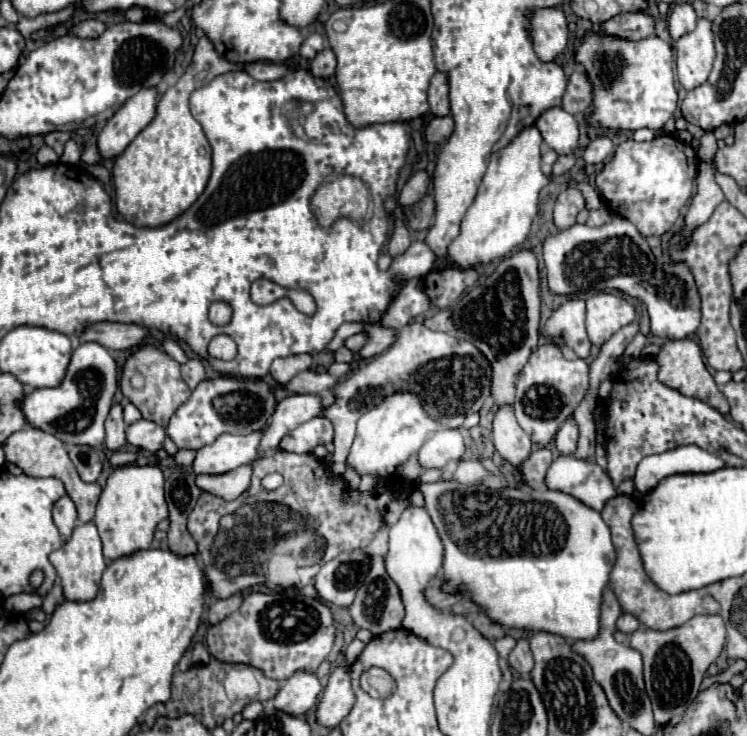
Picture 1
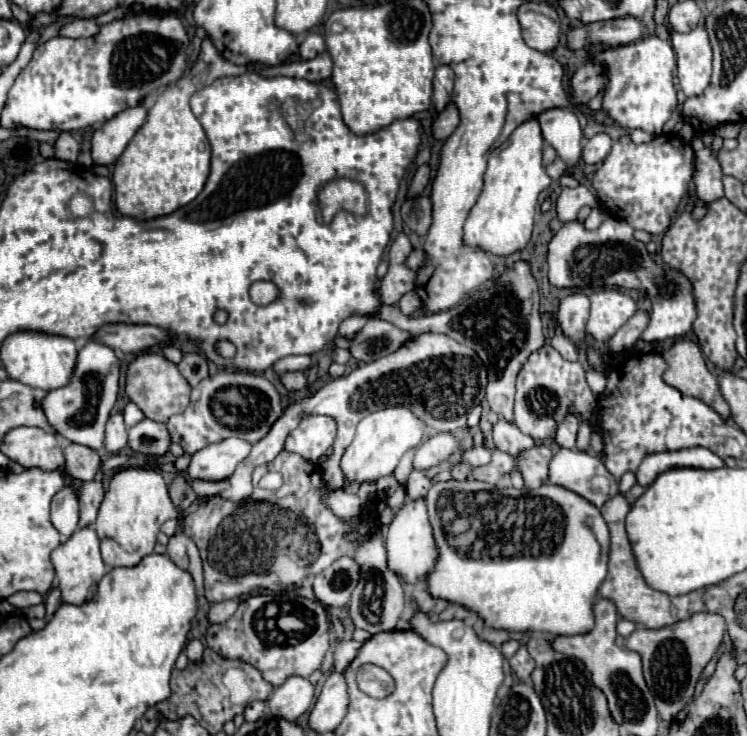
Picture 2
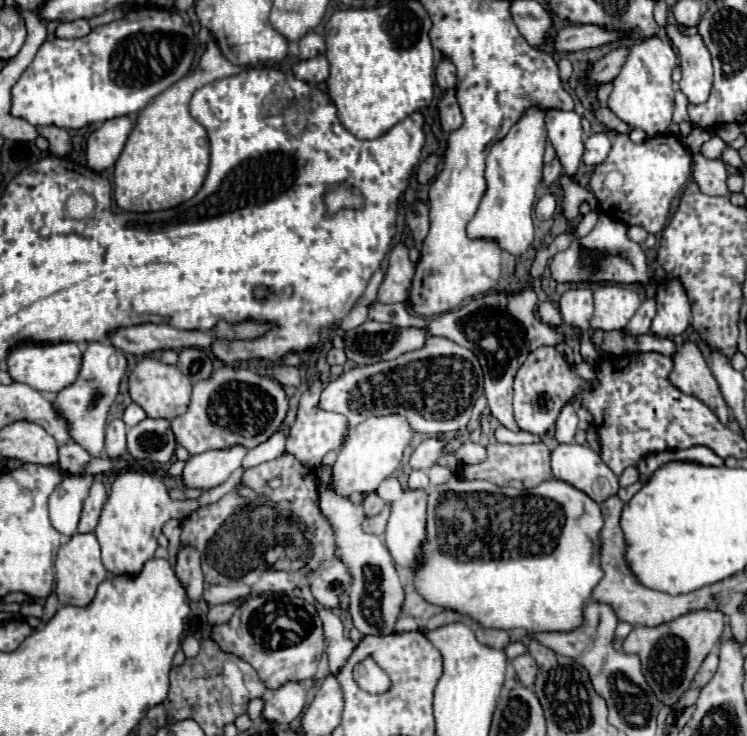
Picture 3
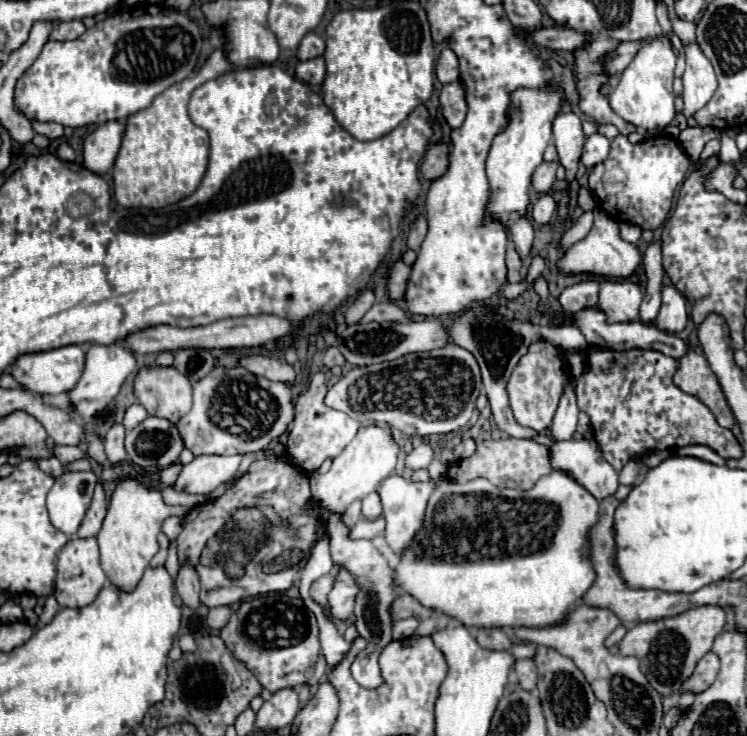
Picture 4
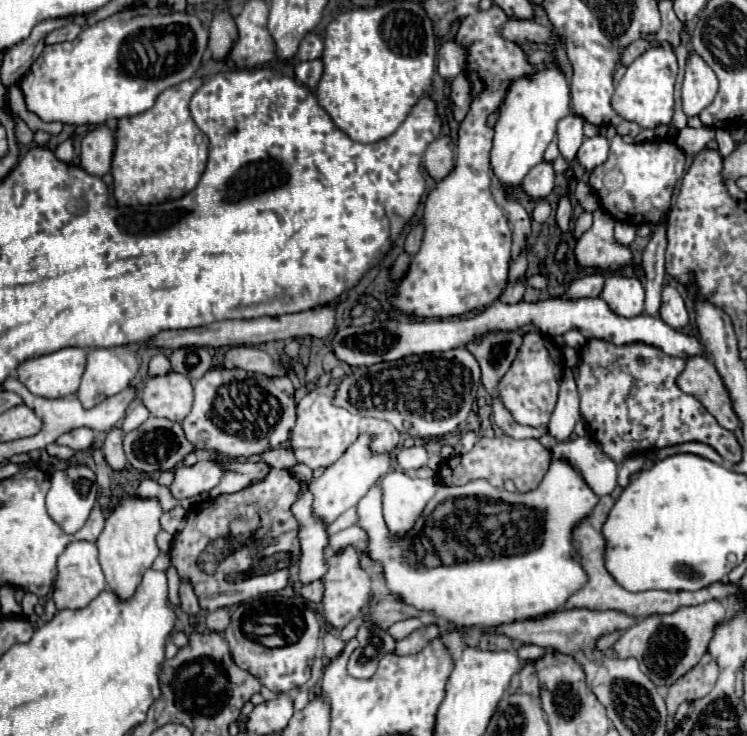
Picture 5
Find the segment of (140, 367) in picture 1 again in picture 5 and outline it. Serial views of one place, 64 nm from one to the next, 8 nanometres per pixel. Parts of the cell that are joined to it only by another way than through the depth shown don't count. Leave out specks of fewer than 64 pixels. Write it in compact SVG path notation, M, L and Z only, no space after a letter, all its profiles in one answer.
M178 372L148 376L142 388L142 404L150 414L182 422L192 408L192 384Z

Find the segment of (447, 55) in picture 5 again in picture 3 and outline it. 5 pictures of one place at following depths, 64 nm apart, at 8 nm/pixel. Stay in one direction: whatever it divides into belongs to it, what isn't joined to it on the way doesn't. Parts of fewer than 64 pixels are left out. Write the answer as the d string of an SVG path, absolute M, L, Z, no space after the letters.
M442 60L440 64L438 64L438 68L436 68L436 84L438 84L438 88L440 88L440 94L442 92L446 92L448 88L454 88L454 84L456 84L456 68L454 68L454 64L450 62L450 60Z

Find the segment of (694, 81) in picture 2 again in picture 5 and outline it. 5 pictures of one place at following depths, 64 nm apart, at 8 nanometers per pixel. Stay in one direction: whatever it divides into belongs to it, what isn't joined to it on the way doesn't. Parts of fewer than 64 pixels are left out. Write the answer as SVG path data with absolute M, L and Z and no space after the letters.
M690 50L686 58L686 70L684 70L684 86L682 86L682 106L686 116L696 116L700 114L716 96L718 90L718 78L696 56L696 50Z

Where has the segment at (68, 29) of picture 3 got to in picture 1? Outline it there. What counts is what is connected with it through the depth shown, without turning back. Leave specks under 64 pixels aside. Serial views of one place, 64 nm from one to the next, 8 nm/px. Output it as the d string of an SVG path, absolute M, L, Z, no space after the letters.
M84 20L72 28L72 34L80 38L96 38L104 30L106 30L106 24L102 20Z

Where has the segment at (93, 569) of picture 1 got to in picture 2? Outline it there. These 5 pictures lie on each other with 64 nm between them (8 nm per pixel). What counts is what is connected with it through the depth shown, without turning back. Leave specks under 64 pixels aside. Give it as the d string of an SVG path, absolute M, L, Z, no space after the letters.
M92 526L88 528L78 528L68 542L60 544L52 552L52 564L56 570L56 576L60 580L60 590L62 590L62 600L68 604L84 604L94 598L96 588L100 578L106 574L106 564L102 562L100 556L100 538Z

